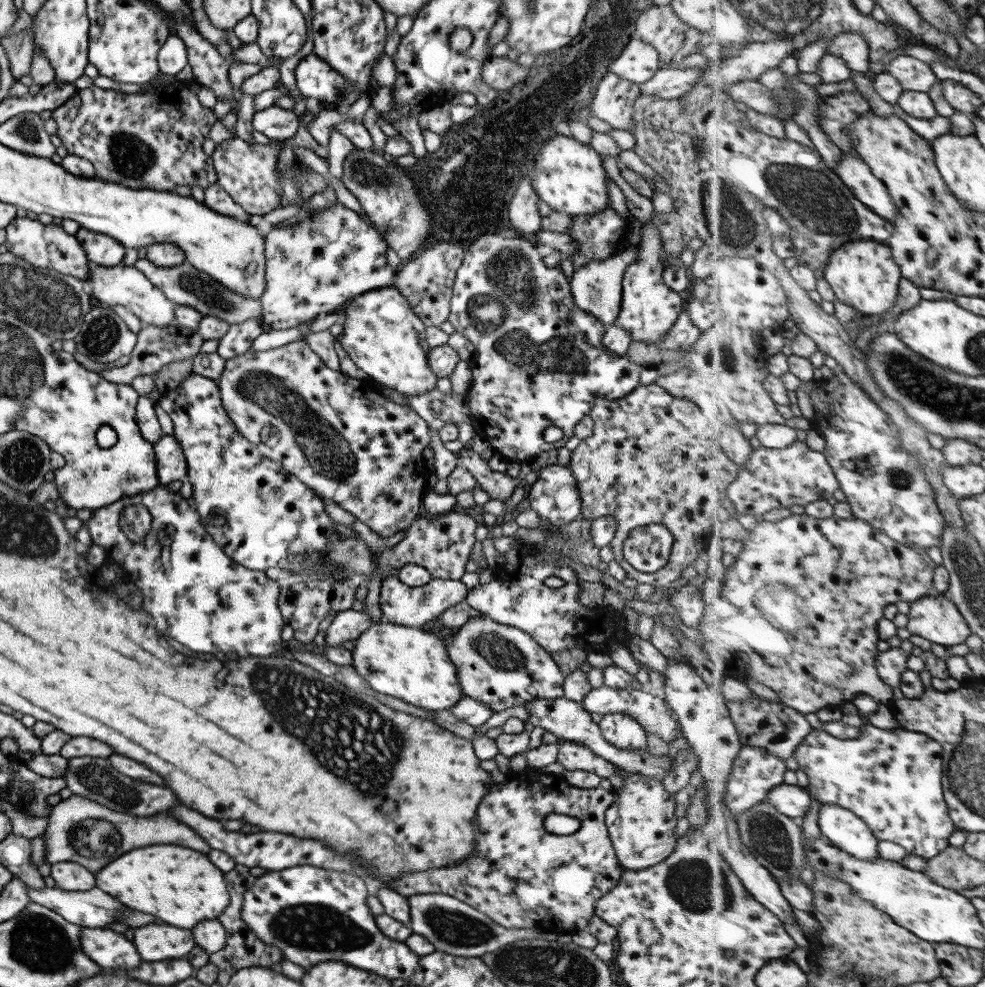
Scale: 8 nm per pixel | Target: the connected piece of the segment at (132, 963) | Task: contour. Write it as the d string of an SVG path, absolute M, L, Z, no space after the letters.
M82 927L80 932L82 951L102 968L138 968L142 964L136 946L122 934L101 928Z

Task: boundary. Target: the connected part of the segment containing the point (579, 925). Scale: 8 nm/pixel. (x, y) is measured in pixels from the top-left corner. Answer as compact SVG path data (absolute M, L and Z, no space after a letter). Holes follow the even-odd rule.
M538 767L510 770L501 777L492 788L490 788L490 792L482 798L482 802L479 804L479 810L477 811L478 826L476 826L476 852L472 854L472 858L468 858L466 862L454 864L454 866L446 866L446 868L432 868L432 870L426 870L426 872L404 874L404 876L400 876L398 880L392 880L392 882L390 882L390 888L404 897L428 893L446 894L453 897L454 900L458 899L469 904L472 908L475 908L482 914L485 914L488 918L494 920L494 922L506 928L538 928L538 930L545 933L554 932L559 934L561 932L568 932L572 935L576 934L578 930L587 928L590 919L595 915L594 905L596 904L596 901L602 898L602 895L608 894L608 891L616 886L616 883L620 881L622 871L624 870L618 862L613 844L611 843L608 834L607 826L605 825L605 813L610 807L610 804L612 804L612 801L614 801L613 790L609 791L602 787L588 790L576 788L563 777L558 778L552 774L543 774L543 772L538 770ZM548 814L564 814L565 816L576 818L580 821L580 828L574 834L550 834L544 830L544 820Z

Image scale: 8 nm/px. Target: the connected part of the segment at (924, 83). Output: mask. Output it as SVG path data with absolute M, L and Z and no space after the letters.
M898 55L889 64L889 72L900 79L906 90L929 93L940 78L928 62L909 55Z

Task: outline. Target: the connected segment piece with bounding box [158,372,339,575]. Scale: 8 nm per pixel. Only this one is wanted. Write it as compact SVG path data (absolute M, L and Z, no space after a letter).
M192 373L188 378L180 381L180 386L174 388L172 392L168 392L166 396L162 396L159 400L159 405L168 413L174 424L174 438L178 444L182 446L184 456L186 456L186 464L188 464L187 476L190 479L190 484L193 488L193 498L196 503L196 510L200 516L200 522L203 523L204 528L208 534L212 535L216 544L236 563L245 566L250 570L265 571L270 567L280 567L288 569L292 573L300 573L302 575L310 575L312 571L316 571L320 567L320 559L326 557L332 539L338 539L338 532L336 530L336 523L334 524L332 518L326 514L324 510L325 502L319 497L314 490L305 486L296 476L289 473L280 463L266 458L244 435L236 431L236 425L232 423L232 419L228 416L226 410L222 406L220 400L220 391L218 390L218 382L211 378L202 376L200 374Z

